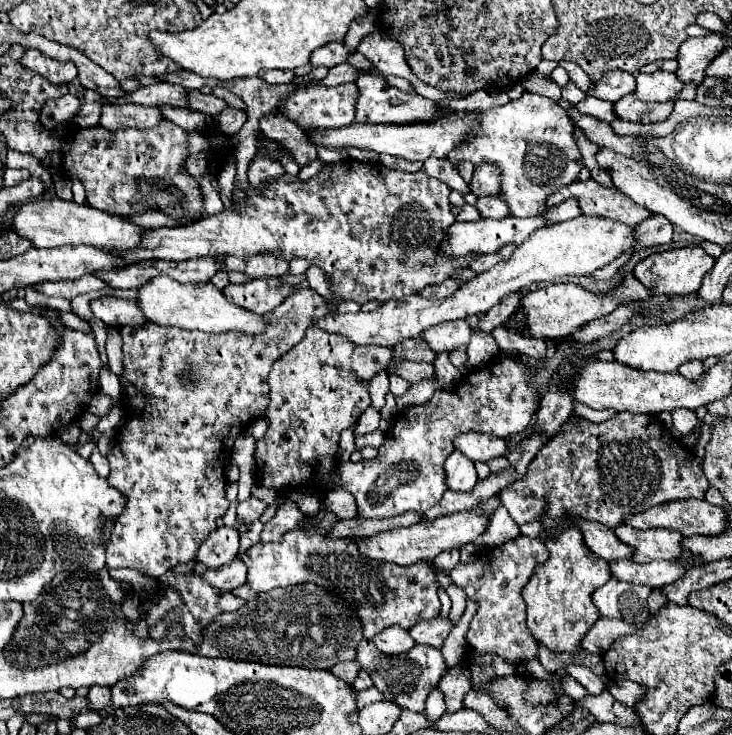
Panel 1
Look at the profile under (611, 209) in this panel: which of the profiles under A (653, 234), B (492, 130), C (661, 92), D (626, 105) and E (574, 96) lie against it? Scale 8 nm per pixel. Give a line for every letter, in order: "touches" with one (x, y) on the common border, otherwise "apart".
A: touches (643, 220)
B: touches (556, 192)
C: apart
D: apart
E: apart

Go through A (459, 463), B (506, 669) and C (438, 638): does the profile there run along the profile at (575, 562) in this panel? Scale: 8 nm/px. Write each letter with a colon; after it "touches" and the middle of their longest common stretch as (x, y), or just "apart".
A: apart
B: apart
C: apart

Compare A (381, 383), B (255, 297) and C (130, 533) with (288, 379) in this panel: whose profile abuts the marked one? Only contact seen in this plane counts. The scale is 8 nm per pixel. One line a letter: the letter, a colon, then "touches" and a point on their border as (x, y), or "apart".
A: touches (369, 385)
B: apart
C: touches (273, 364)

